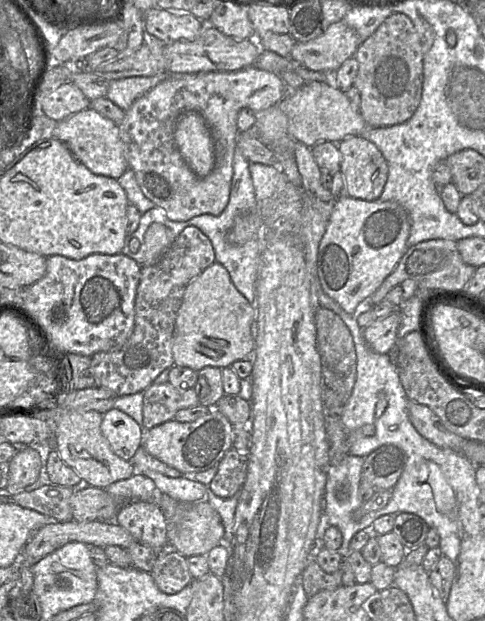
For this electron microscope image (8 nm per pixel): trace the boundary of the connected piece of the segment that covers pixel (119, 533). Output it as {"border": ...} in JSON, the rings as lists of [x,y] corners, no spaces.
{"border":[[[71,520],[68,522],[55,522],[47,524],[33,533],[30,540],[22,550],[22,562],[25,561],[26,565],[34,566],[46,555],[72,541],[93,544],[103,548],[109,545],[117,545],[125,549],[133,542],[137,542],[131,533],[116,522],[100,520],[83,522]]]}

